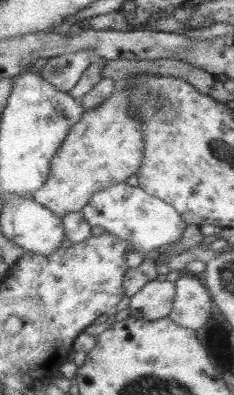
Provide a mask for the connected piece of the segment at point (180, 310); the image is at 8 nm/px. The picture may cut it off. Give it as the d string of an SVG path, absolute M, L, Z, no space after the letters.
M183 271L174 284L176 294L168 317L187 329L203 328L211 315L213 303L202 278Z

